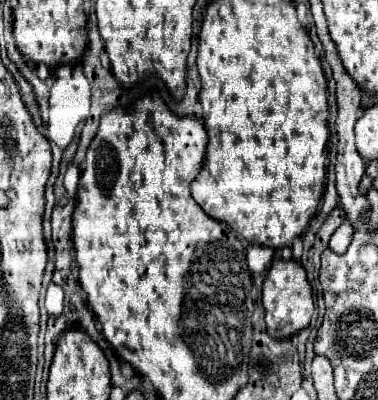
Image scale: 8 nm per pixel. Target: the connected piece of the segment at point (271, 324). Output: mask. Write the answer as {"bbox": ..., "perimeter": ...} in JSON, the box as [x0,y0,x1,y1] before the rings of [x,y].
{"bbox":[262,258,314,338],"perimeter":[[[276,258],[264,278],[262,286],[262,304],[266,310],[266,326],[268,334],[276,338],[288,338],[302,328],[306,328],[314,314],[314,296],[312,288],[306,276],[306,270],[300,262],[294,262],[292,258]]]}

